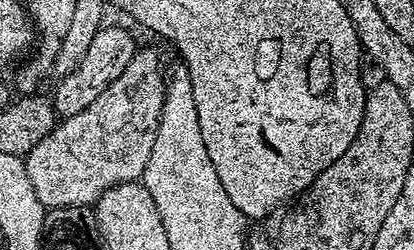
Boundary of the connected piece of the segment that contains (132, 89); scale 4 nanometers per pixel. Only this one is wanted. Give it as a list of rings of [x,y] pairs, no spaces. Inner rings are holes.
[[[137,50],[136,55],[122,69],[118,81],[114,81],[98,97],[82,109],[82,113],[67,116],[57,122],[52,132],[30,149],[24,159],[24,168],[30,177],[30,185],[34,185],[34,193],[38,193],[38,201],[46,209],[53,207],[88,207],[102,197],[104,191],[116,187],[120,183],[131,183],[143,176],[146,165],[150,161],[150,153],[154,149],[154,137],[158,133],[162,105],[166,90],[166,78],[160,68],[160,59],[152,51]]]

